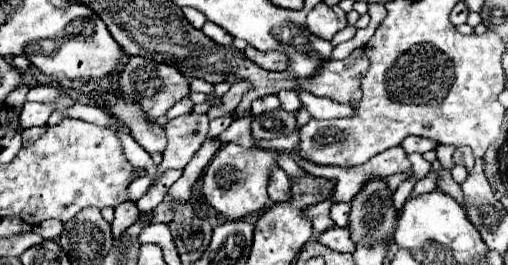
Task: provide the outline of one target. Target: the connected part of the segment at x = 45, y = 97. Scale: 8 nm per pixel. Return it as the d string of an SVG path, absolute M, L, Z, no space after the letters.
M57 84L33 86L27 94L27 100L35 100L41 104L55 104L55 112L49 116L49 126L59 124L65 118L65 110L75 104L75 100L69 96L67 88L57 86Z

